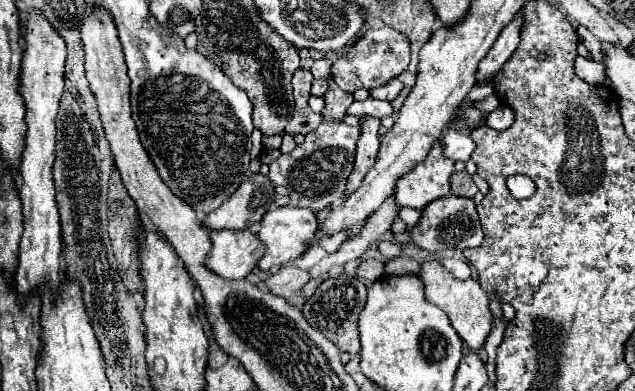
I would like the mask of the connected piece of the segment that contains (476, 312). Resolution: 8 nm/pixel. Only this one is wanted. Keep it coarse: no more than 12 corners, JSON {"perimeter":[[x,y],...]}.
{"perimeter":[[439,261],[421,265],[425,299],[479,351],[495,325],[489,293],[453,277]]}

